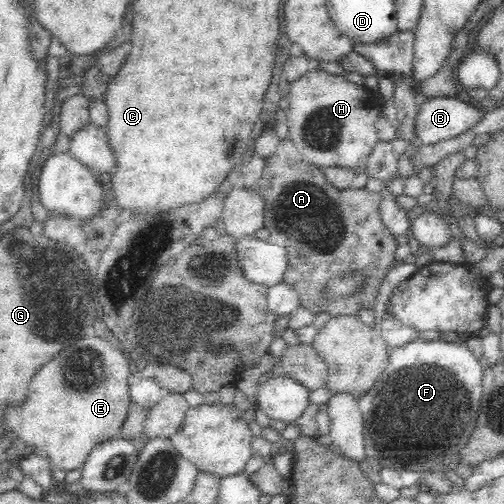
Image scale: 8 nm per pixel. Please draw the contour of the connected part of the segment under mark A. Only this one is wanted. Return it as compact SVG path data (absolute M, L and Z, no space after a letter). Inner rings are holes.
M284 138L278 144L278 148L265 158L265 171L256 186L257 194L264 201L263 223L264 228L270 230L269 243L285 247L288 254L288 270L284 282L290 285L300 295L301 305L314 315L328 313L331 318L338 316L358 317L361 309L374 311L378 290L384 282L386 274L396 266L403 264L406 260L396 258L398 242L396 235L388 230L381 220L381 194L372 193L365 188L354 190L352 187L335 188L325 176L325 170L315 164L308 164L296 148L296 145L289 139ZM350 269L353 271L364 271L369 278L366 278L366 288L339 302L326 302L321 295L323 284L332 278L336 273Z

